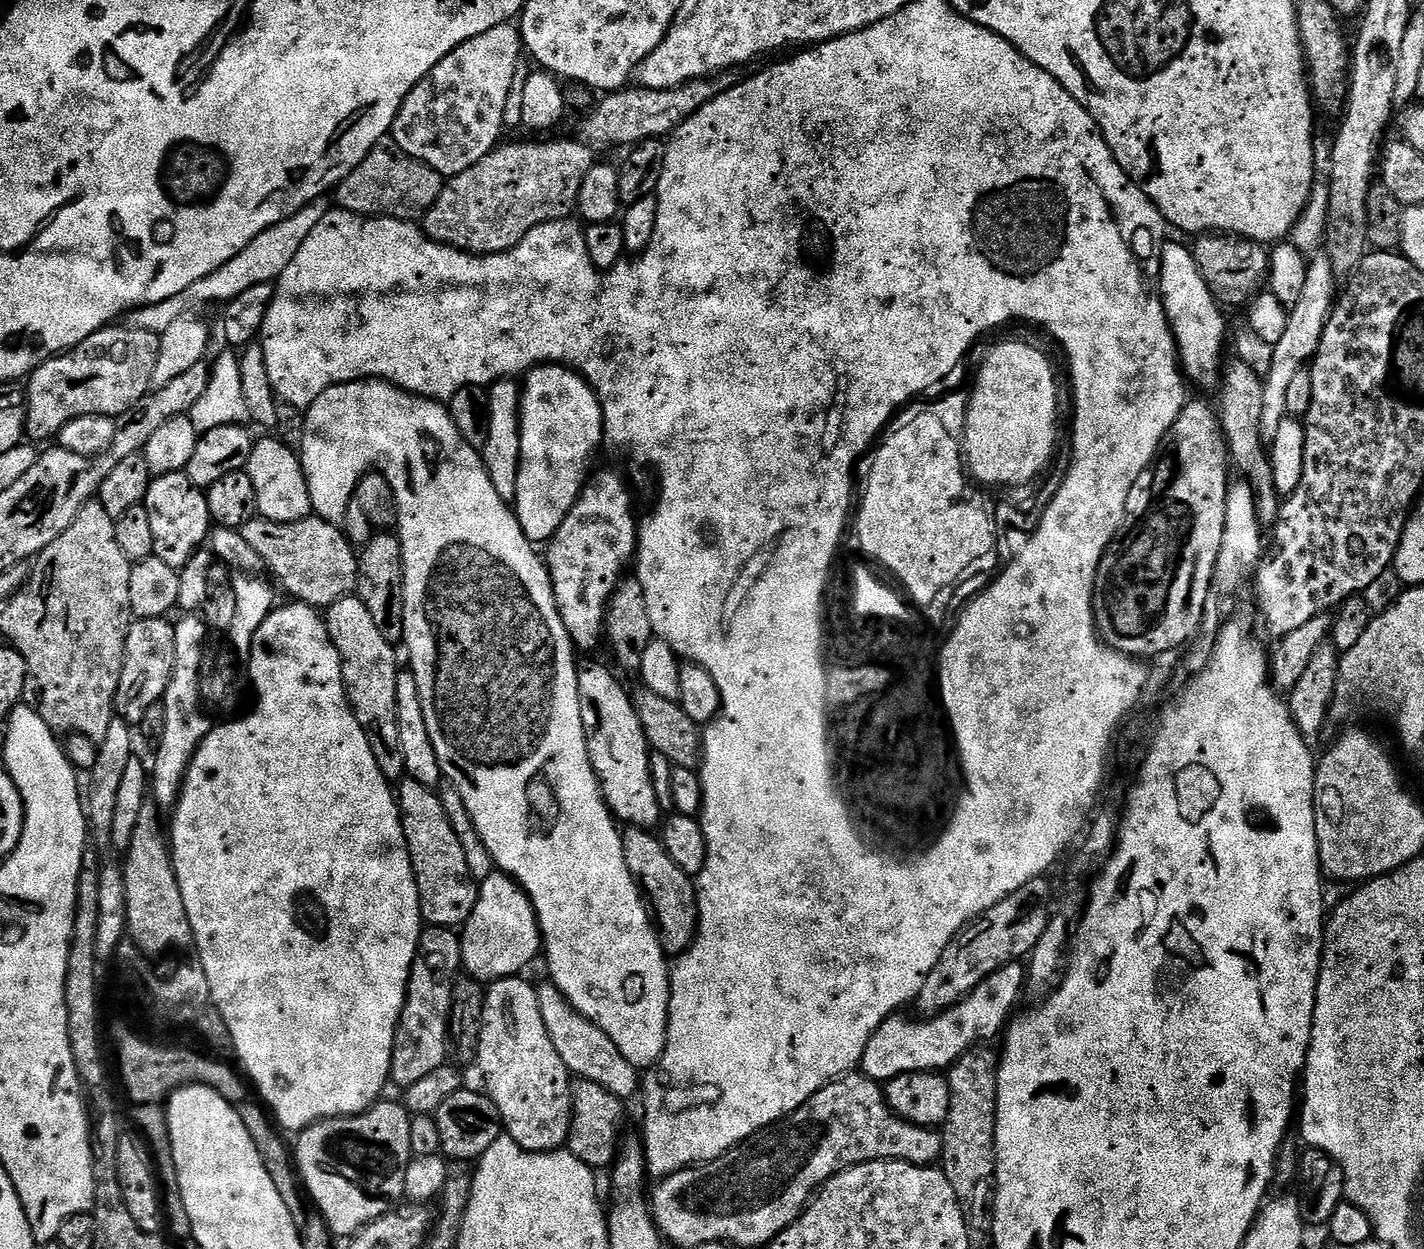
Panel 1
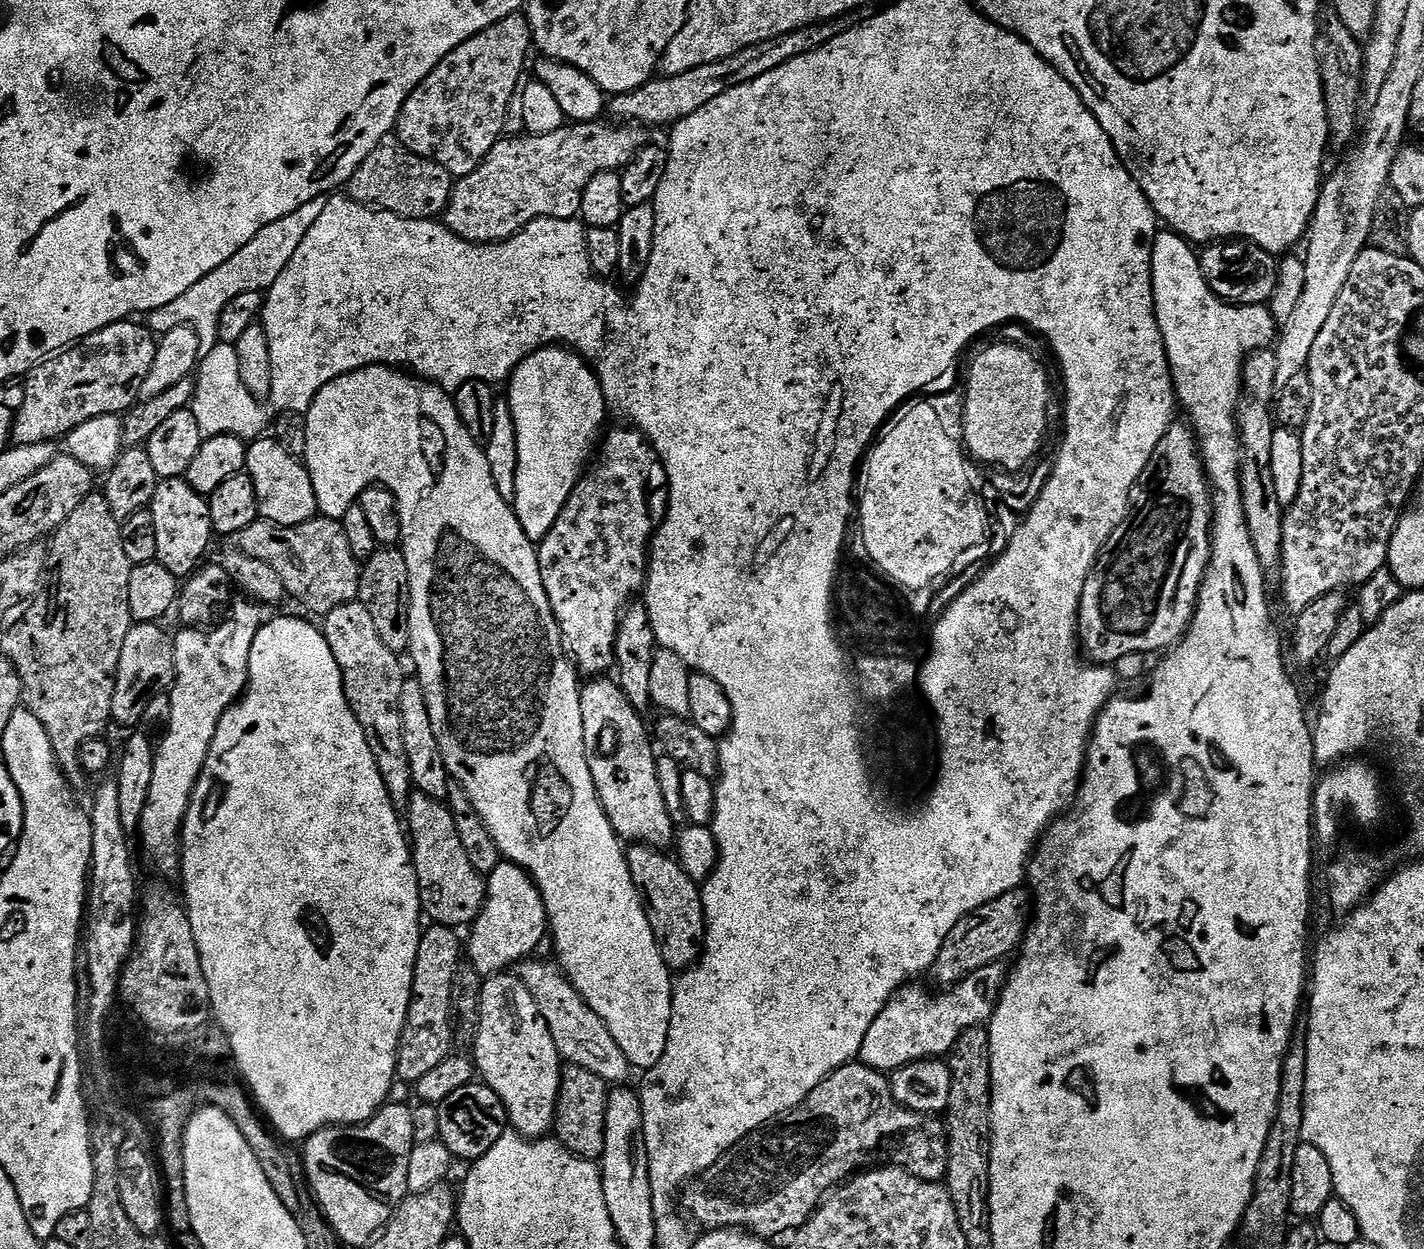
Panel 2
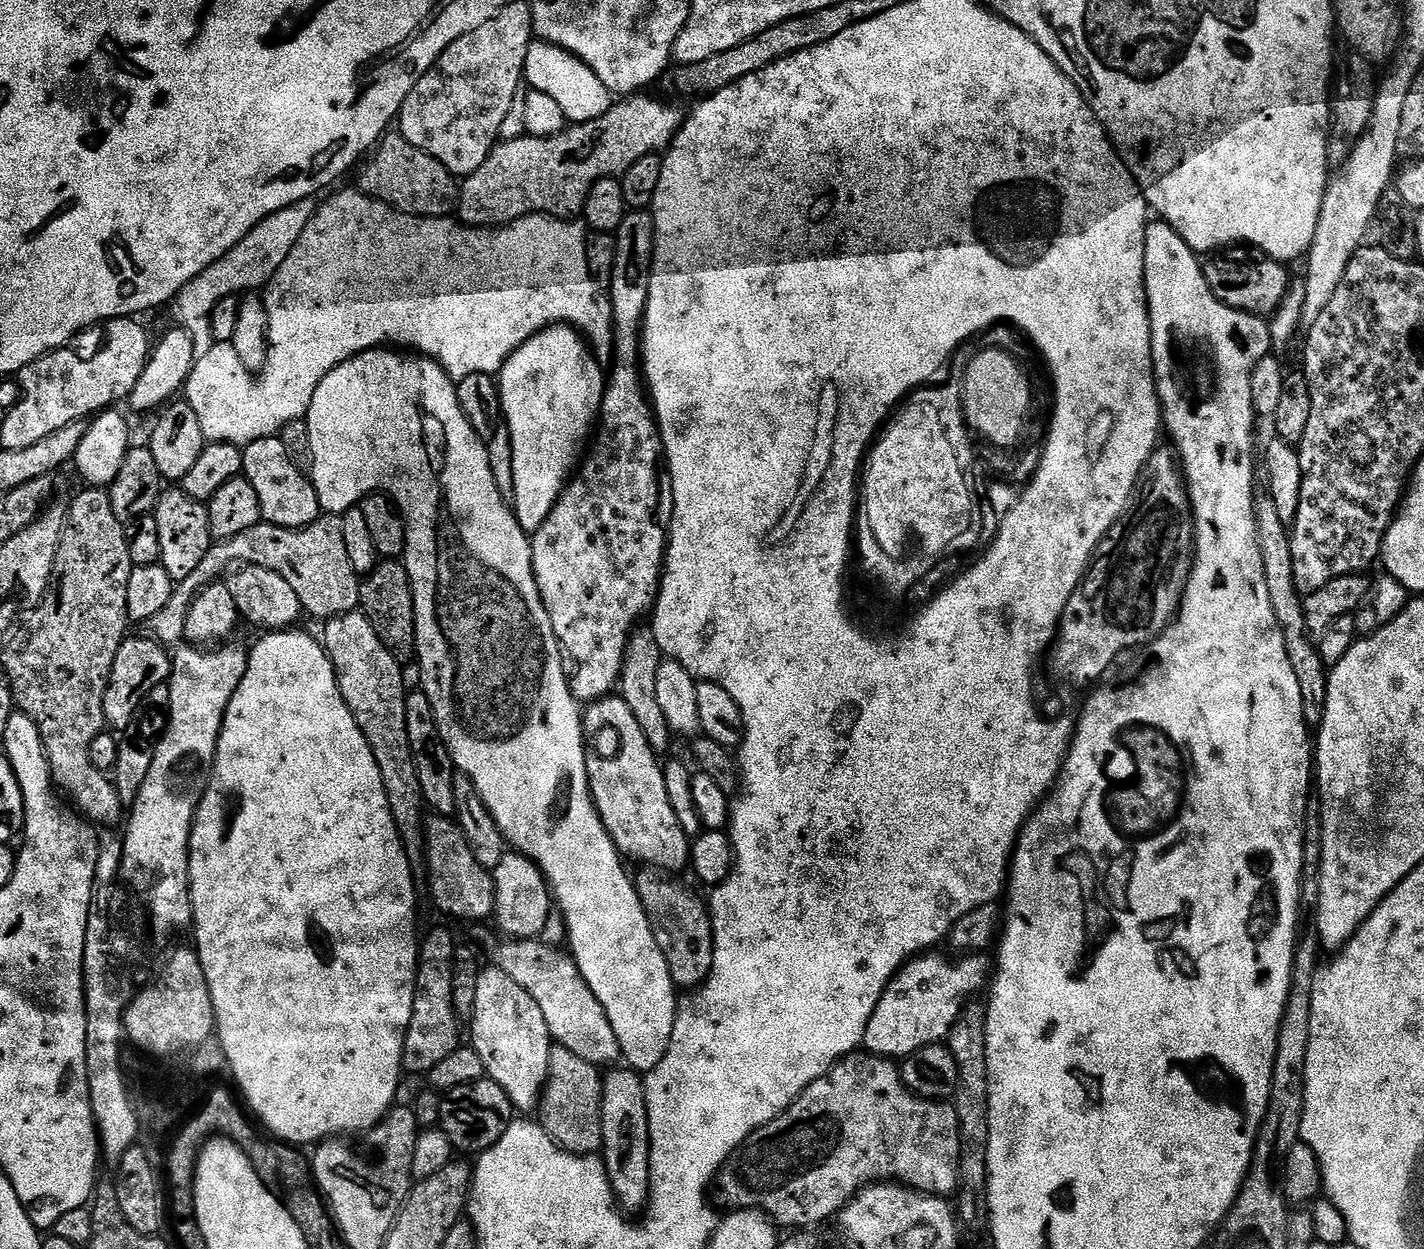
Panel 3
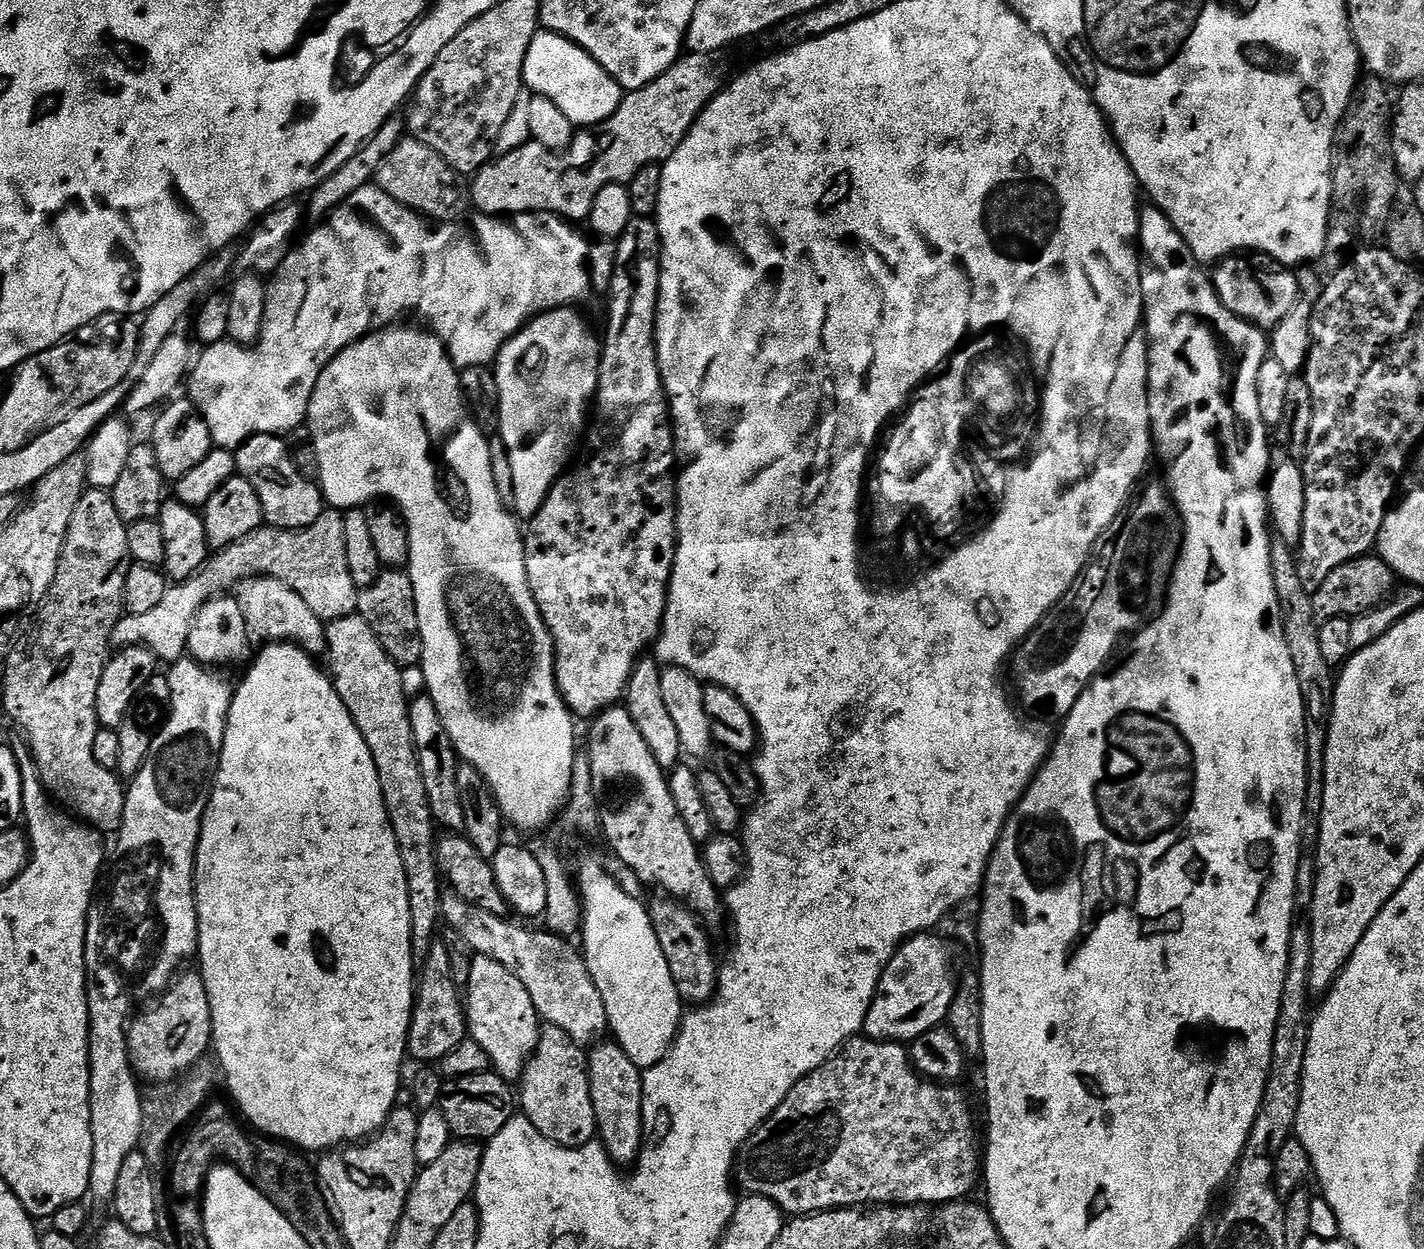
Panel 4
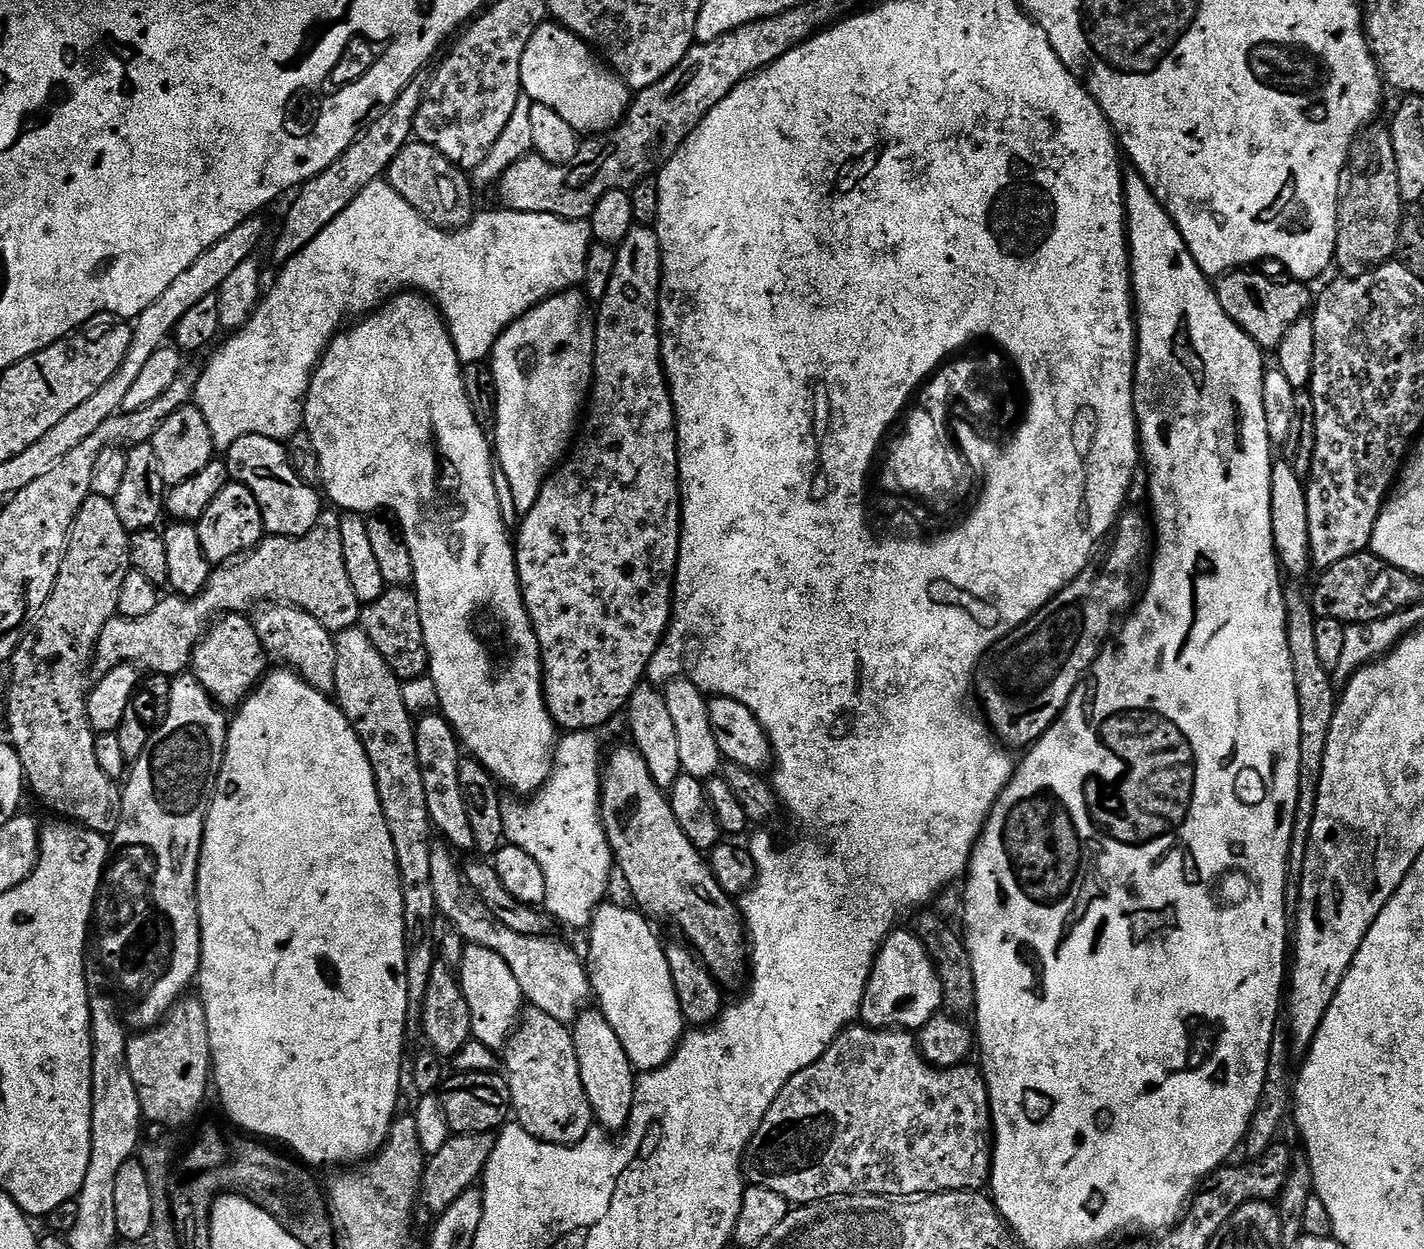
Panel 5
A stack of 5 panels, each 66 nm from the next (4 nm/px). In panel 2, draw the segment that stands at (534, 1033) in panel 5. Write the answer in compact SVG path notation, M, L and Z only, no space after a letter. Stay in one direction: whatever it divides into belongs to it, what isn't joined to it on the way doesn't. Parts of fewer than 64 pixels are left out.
M565 1067L560 1073L560 1093L556 1103L556 1123L554 1136L557 1136L564 1145L563 1151L572 1153L581 1160L599 1161L604 1154L606 1146L606 1102L608 1101L609 1085L604 1083L598 1074L590 1074L590 1070L581 1068Z

